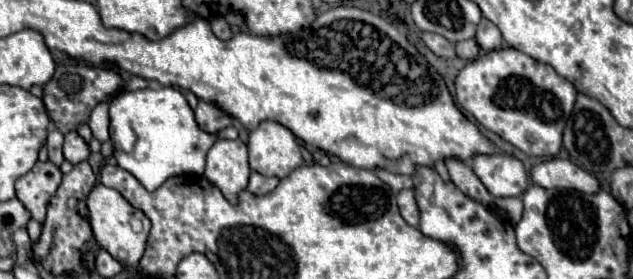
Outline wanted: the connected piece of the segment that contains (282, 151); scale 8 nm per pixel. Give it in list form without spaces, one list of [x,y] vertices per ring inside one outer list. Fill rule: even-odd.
[[[270,120],[250,132],[248,152],[252,170],[280,180],[304,164],[294,134],[282,124]]]

